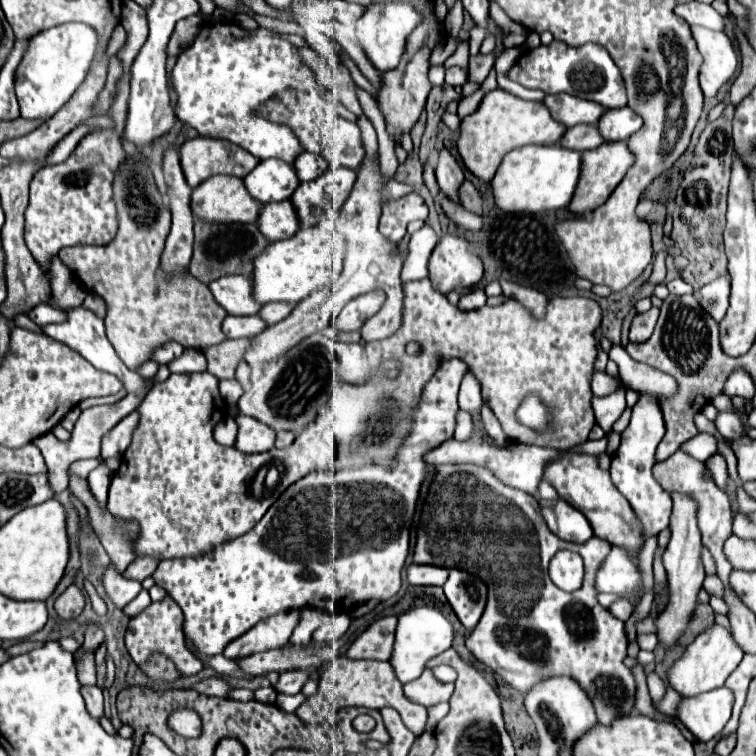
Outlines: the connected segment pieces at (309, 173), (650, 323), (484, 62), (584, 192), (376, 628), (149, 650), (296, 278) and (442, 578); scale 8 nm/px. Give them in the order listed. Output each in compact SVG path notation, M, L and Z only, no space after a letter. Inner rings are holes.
M302 152L296 158L294 168L296 168L296 172L298 172L298 176L300 176L302 182L314 180L314 178L318 178L324 172L324 166L320 164L320 156L312 154L312 152Z
M650 308L644 314L636 314L632 320L632 328L630 328L630 342L646 342L650 340L654 326L658 320L658 308Z
M478 54L478 56L470 58L468 80L470 80L470 82L476 82L476 84L482 84L492 68L494 68L494 56L492 56L492 54L488 54L488 56Z
M626 140L604 142L600 148L584 152L584 180L580 180L580 188L576 188L576 196L572 198L572 204L568 206L570 212L584 214L584 212L592 212L598 206L602 206L612 194L612 190L622 182L626 170L634 166L634 162L636 162L636 156L628 148Z
M384 616L376 620L352 642L346 656L352 660L390 660L396 624L396 616Z
M166 596L160 602L152 602L140 616L130 620L130 626L126 630L126 648L128 648L134 664L140 668L150 660L152 654L162 654L168 660L172 660L176 670L182 676L194 676L204 668L204 664L186 648L184 632L182 632L182 610L172 600L172 596Z
M318 226L300 228L296 236L288 240L272 242L266 248L266 252L254 260L252 280L254 280L256 300L260 304L268 304L268 302L298 304L314 290L320 290L340 278L342 264L344 264L344 250L346 250L346 240L340 234L334 236L326 230L320 230Z
M410 564L406 574L408 574L408 582L412 586L442 586L448 578L446 568L420 566L420 564Z

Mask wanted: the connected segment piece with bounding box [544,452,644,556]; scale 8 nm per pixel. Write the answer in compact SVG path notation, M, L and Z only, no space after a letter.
M564 452L560 458L546 464L544 480L556 488L562 500L566 500L586 516L586 520L594 528L594 536L604 538L614 546L626 546L634 556L638 556L638 550L644 544L644 538L640 536L640 522L636 520L636 514L632 512L628 500L620 496L610 478L610 472L600 468L598 456L584 452Z

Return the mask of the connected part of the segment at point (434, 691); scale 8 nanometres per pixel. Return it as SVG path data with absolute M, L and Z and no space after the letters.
M426 670L416 682L408 682L404 686L404 692L410 700L422 704L422 706L434 706L438 702L449 700L454 691L454 683L442 683L430 676L430 670Z

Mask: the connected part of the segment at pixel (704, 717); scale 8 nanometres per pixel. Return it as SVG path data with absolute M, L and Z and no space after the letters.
M720 686L686 698L686 708L676 708L676 714L700 742L708 742L730 720L732 704L734 694L726 686Z

